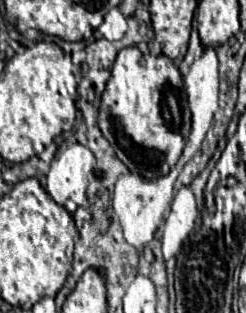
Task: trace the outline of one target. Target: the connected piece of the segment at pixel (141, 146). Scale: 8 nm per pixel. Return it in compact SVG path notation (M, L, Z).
M137 46L123 48L117 54L111 78L101 96L97 124L117 158L129 170L137 170L143 178L169 174L191 132L191 112L179 68L165 54L143 54Z

